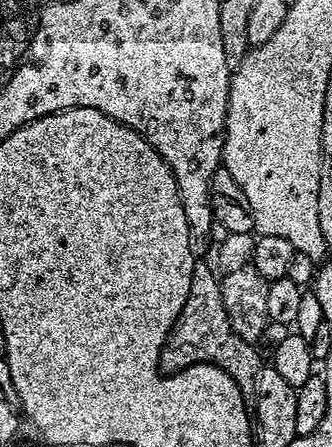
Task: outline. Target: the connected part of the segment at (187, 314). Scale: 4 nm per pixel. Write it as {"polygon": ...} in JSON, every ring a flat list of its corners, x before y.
{"polygon":[[197,270,189,282,189,293,185,298,181,314,175,319,173,327,159,352,159,368,164,375,171,375,189,365,215,363,227,370,238,382,238,388,245,396,254,395,255,377,260,367,257,348,245,342,233,330,228,312,221,298,218,275,212,271]]}

